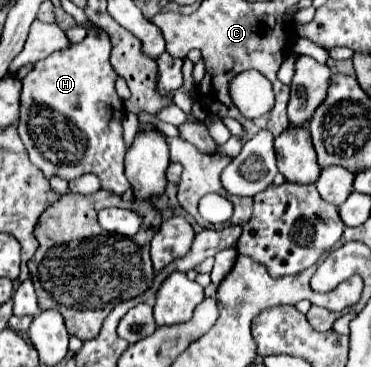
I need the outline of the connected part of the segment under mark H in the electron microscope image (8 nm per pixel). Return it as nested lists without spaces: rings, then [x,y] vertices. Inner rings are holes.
[[[88,28],[86,38],[80,44],[70,44],[64,50],[50,54],[48,58],[34,64],[34,70],[22,80],[20,98],[20,118],[18,134],[28,150],[30,162],[44,172],[46,178],[58,176],[66,182],[76,180],[84,174],[96,174],[100,178],[100,188],[116,196],[122,196],[130,184],[124,174],[124,154],[126,144],[122,138],[122,118],[126,114],[124,102],[114,90],[116,72],[112,70],[110,58],[110,38],[100,28]]]

